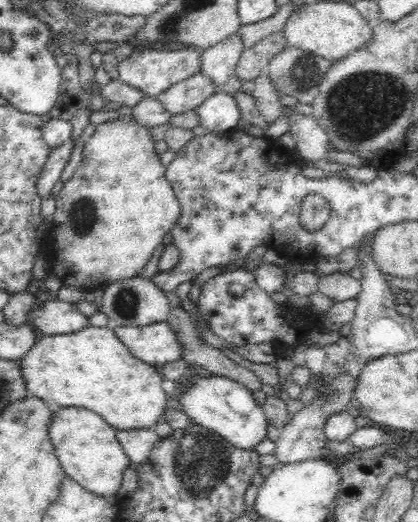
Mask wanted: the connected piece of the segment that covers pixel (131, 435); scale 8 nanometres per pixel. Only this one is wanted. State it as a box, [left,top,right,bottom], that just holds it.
[116,429,159,464]

